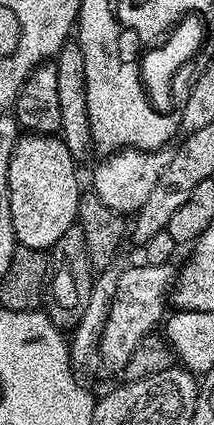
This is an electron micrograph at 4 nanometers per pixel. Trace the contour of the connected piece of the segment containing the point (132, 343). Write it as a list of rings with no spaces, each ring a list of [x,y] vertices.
[[[142,262],[136,268],[127,268],[118,273],[119,281],[97,349],[97,364],[107,372],[122,373],[123,367],[133,354],[148,339],[155,327],[162,325],[169,308],[169,293],[177,275],[171,264],[149,266]]]

